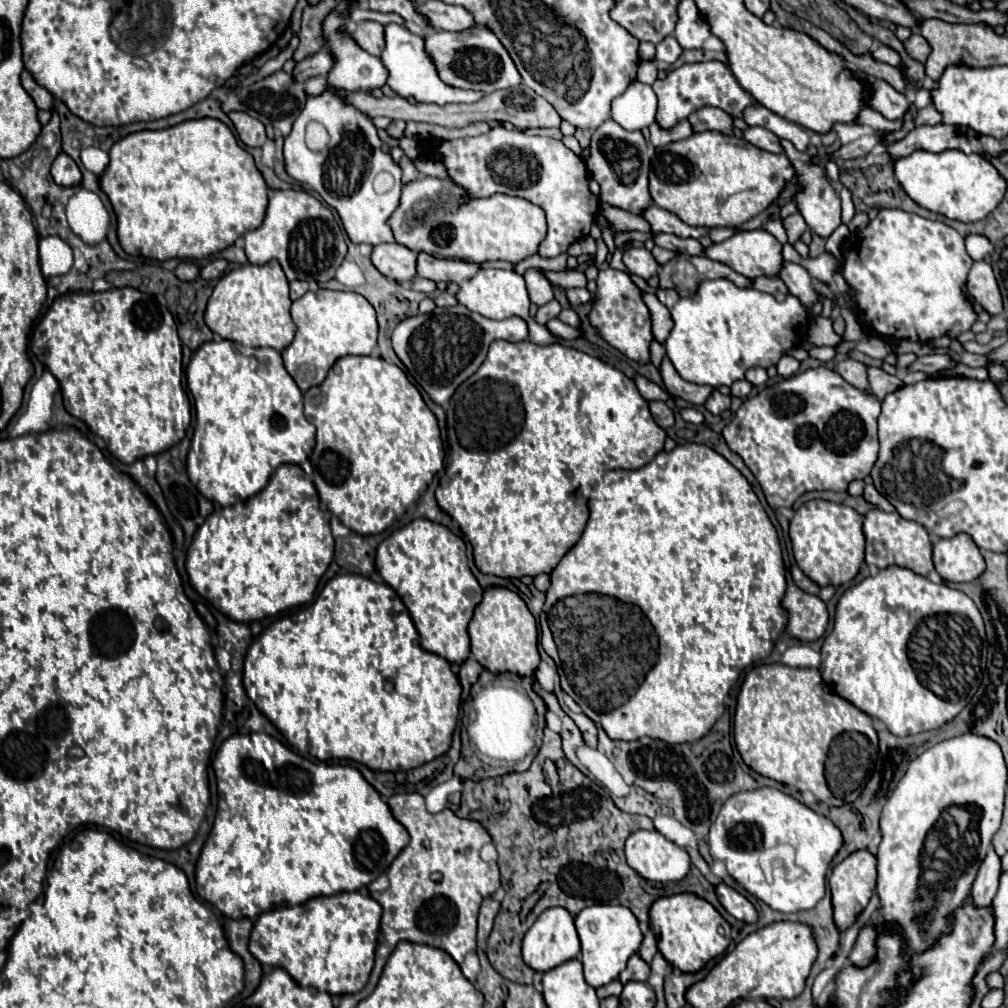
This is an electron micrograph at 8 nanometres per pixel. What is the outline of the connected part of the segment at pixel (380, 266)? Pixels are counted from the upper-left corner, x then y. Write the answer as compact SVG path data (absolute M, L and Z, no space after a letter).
M379 244L373 248L371 262L375 262L377 270L399 284L411 282L415 278L415 252L401 244Z

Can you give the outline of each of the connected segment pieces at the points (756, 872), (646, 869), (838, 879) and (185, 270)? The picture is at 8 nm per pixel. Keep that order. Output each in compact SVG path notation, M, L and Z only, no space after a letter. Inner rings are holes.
M757 788L757 790L751 790L751 792L737 792L735 796L731 796L723 804L717 820L713 822L713 826L709 830L707 842L709 842L713 860L725 862L727 872L737 882L741 882L747 892L751 892L753 896L757 896L759 900L769 904L773 910L799 912L799 910L811 910L825 896L825 876L827 876L831 860L835 858L835 854L843 846L843 834L829 818L813 812L811 808L801 804L797 798L783 794L777 788ZM779 844L789 844L795 850L793 864L785 866L783 862L775 860L773 876L765 876L765 872L759 864L759 856L763 854L763 850L771 850Z
M657 830L633 832L627 838L625 854L629 866L635 868L639 876L653 882L681 880L691 868L689 854Z
M859 850L855 854L847 856L841 864L837 864L833 868L829 886L831 886L831 894L833 894L833 920L835 920L835 926L839 928L839 932L845 932L857 920L857 916L863 912L867 902L871 900L875 882L877 882L875 862L877 860L873 854L869 854L867 850Z
M181 262L175 270L179 280L195 280L199 276L199 268L193 262Z

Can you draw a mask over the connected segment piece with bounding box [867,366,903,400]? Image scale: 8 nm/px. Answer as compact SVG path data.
M867 366L867 376L869 376L871 392L877 400L883 400L889 392L897 390L903 384L897 376L891 376L891 374L883 372L881 368L873 368L873 366Z

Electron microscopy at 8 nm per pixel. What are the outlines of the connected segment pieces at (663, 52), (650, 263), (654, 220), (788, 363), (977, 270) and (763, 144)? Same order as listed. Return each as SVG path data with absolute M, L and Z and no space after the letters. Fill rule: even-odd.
M667 36L663 42L657 44L657 62L663 66L671 66L677 62L681 52L683 48L679 46L679 42L673 36Z
M631 248L623 254L623 262L627 266L627 270L635 276L641 276L645 280L649 280L651 276L657 274L659 264L655 262L653 254L647 248Z
M655 204L643 214L643 218L651 224L653 232L667 232L667 234L675 234L675 236L683 236L683 238L695 238L695 240L709 234L709 230L689 226L683 220L679 220L675 214L667 212Z
M789 354L781 356L781 360L779 360L779 364L777 364L777 372L779 372L783 378L789 378L789 376L797 374L797 372L799 372L799 360L795 360L795 358L789 356Z
M985 260L973 262L969 276L967 276L967 290L979 302L991 316L999 314L1003 310L1001 304L1001 292L993 274L993 268Z
M759 126L747 128L747 130L745 130L745 140L751 142L753 146L761 148L761 150L771 152L771 154L781 154L781 152L783 152L781 140L779 140L773 132L769 132L769 130L765 130L765 128L759 128Z

